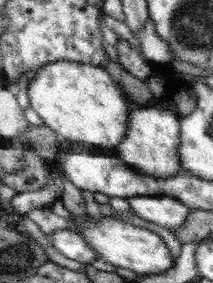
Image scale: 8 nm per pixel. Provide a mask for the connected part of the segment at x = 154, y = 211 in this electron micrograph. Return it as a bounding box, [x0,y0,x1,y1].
[127,197,190,231]

